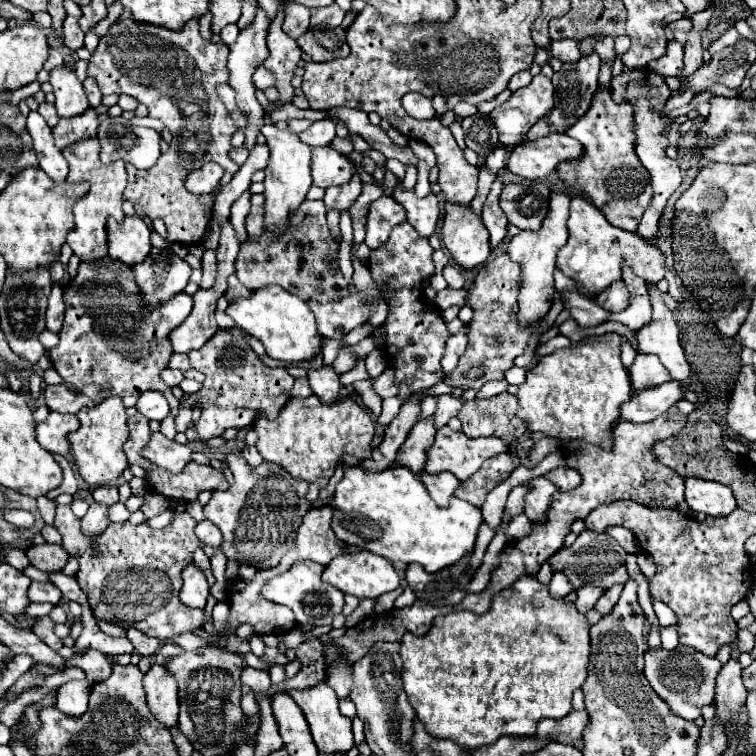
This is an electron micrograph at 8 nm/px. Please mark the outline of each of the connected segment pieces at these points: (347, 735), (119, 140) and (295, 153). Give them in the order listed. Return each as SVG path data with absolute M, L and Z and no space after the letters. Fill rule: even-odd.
M325 681L317 683L315 687L299 689L299 691L289 691L289 695L301 707L301 711L303 711L303 715L305 715L309 727L311 727L313 741L315 741L319 751L323 751L323 753L337 753L337 751L347 753L355 745L353 733L351 733L351 719L347 719L347 717L343 717L339 713L335 691Z
M101 123L97 131L101 139L101 161L111 163L123 159L137 169L149 169L157 163L161 151L161 135L147 127L127 127L123 133L107 131L107 123Z
M269 125L261 131L267 137L269 147L269 165L265 167L265 229L271 229L275 233L281 233L287 225L287 215L291 209L295 209L307 195L311 187L311 147L307 147L299 135L291 133L289 129L281 131L281 137L269 137Z

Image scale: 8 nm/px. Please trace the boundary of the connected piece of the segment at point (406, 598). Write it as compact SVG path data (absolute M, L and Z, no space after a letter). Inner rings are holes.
M406 587L403 593L394 602L394 609L402 609L403 607L411 606L415 600L415 593L409 587Z

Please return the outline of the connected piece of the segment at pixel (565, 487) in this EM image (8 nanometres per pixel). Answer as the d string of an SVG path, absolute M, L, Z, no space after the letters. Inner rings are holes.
M559 467L559 469L553 469L549 473L545 473L545 477L559 489L559 491L571 491L575 489L579 483L581 483L581 475L571 469L571 467Z

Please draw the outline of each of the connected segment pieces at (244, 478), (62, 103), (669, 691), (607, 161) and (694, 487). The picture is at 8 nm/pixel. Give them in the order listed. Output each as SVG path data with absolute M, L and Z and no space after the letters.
M239 451L227 455L227 465L235 477L235 483L227 491L213 491L211 501L205 505L207 519L215 523L223 533L221 551L227 559L239 565L251 565L257 571L275 567L281 557L293 547L299 525L305 513L311 509L307 503L307 483L291 477L281 465L263 461L251 467Z
M63 65L63 67L53 69L49 83L53 85L55 107L57 107L59 117L79 115L89 107L87 95L83 91L83 83L77 79L71 67Z
M677 645L677 649L673 651L667 651L663 647L645 651L645 677L649 685L655 689L657 695L661 695L663 701L669 703L671 711L687 721L695 721L701 715L703 707L713 703L715 679L721 667L723 665L717 657L703 655L701 651L695 651L687 645Z
M599 85L593 95L589 111L567 129L567 135L583 145L581 157L559 163L557 167L559 177L567 185L587 193L591 203L603 211L611 225L627 231L637 229L641 215L647 209L647 203L651 201L653 195L649 173L633 151L631 119L633 119L631 103L627 101L615 103L611 91Z
M699 477L685 479L685 501L693 511L701 511L713 517L727 515L737 507L735 497L731 489L727 489L727 485L705 481Z

